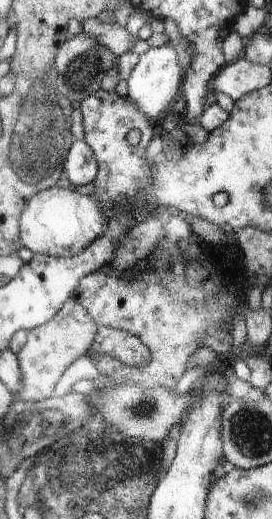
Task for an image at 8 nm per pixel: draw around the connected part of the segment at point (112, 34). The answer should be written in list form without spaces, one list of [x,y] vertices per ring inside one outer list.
[[[86,19],[82,22],[83,32],[86,35],[94,36],[98,43],[105,44],[106,49],[110,49],[114,53],[116,59],[126,51],[132,49],[135,39],[132,33],[128,33],[128,29],[122,27],[118,22],[97,21],[97,19]]]

